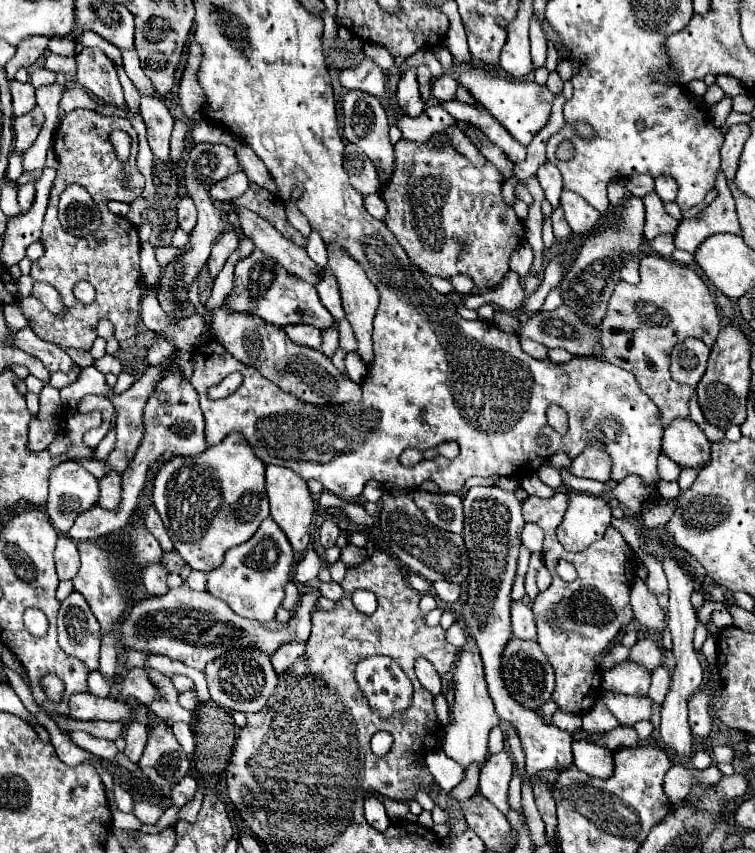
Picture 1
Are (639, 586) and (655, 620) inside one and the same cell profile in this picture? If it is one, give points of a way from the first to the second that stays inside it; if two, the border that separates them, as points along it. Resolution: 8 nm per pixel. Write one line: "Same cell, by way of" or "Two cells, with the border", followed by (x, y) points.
Same cell, by way of (648, 603)

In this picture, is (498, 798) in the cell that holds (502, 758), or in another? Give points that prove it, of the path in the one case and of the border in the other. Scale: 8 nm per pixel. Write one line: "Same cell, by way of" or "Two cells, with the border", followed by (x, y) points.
Same cell, by way of (502, 778)

